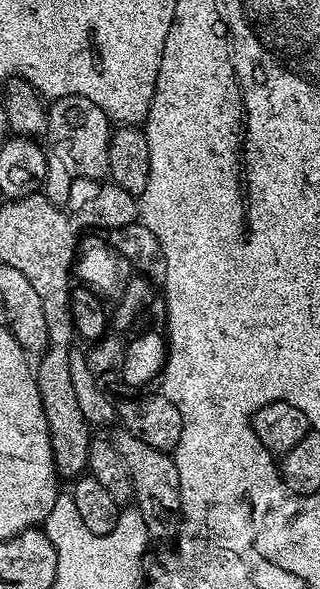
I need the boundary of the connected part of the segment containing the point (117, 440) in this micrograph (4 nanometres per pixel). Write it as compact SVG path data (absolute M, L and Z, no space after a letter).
M122 427L116 428L114 432L115 431L115 434L110 434L109 440L113 447L117 447L117 455L121 455L121 459L129 471L133 501L138 508L139 514L145 519L148 538L155 540L156 537L159 541L165 540L166 537L168 537L168 539L174 538L176 534L178 534L181 524L179 476L177 475L174 456L172 456L171 453L163 453L159 449L149 447L149 443L141 443L141 439L137 439L137 435L128 433L127 430Z

